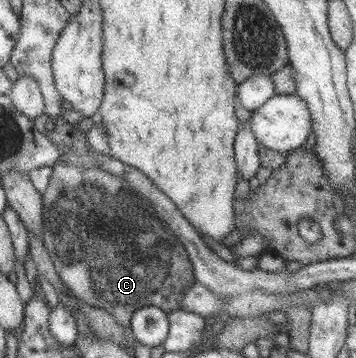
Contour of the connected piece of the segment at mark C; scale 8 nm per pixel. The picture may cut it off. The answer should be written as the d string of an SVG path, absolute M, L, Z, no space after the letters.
M44 112L32 122L33 130L46 136L62 152L51 166L51 177L42 193L41 239L64 286L84 303L108 312L123 328L128 326L130 316L139 307L156 306L166 313L179 309L185 291L196 282L182 243L171 234L167 224L157 218L147 200L138 200L137 194L133 194L131 186L127 186L123 178L99 170L96 160L90 155L91 147L85 141L86 131L79 129L78 124Z

